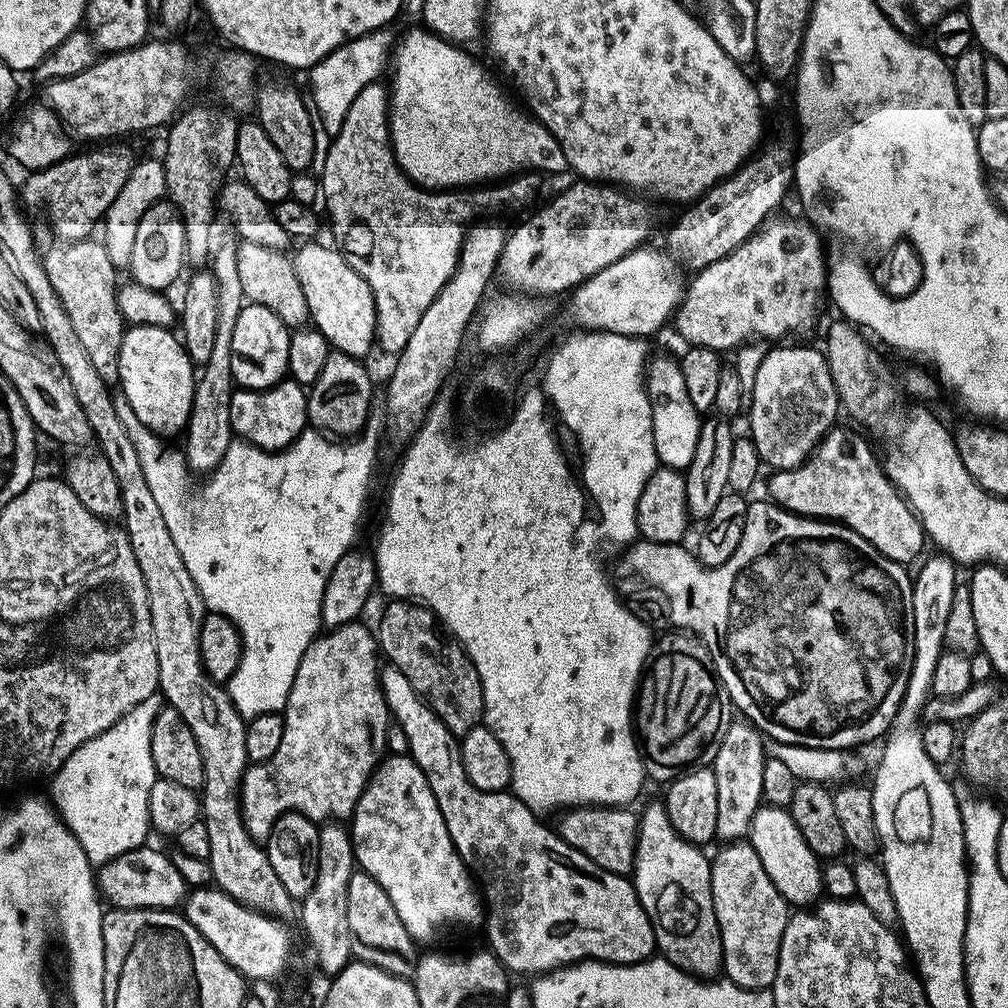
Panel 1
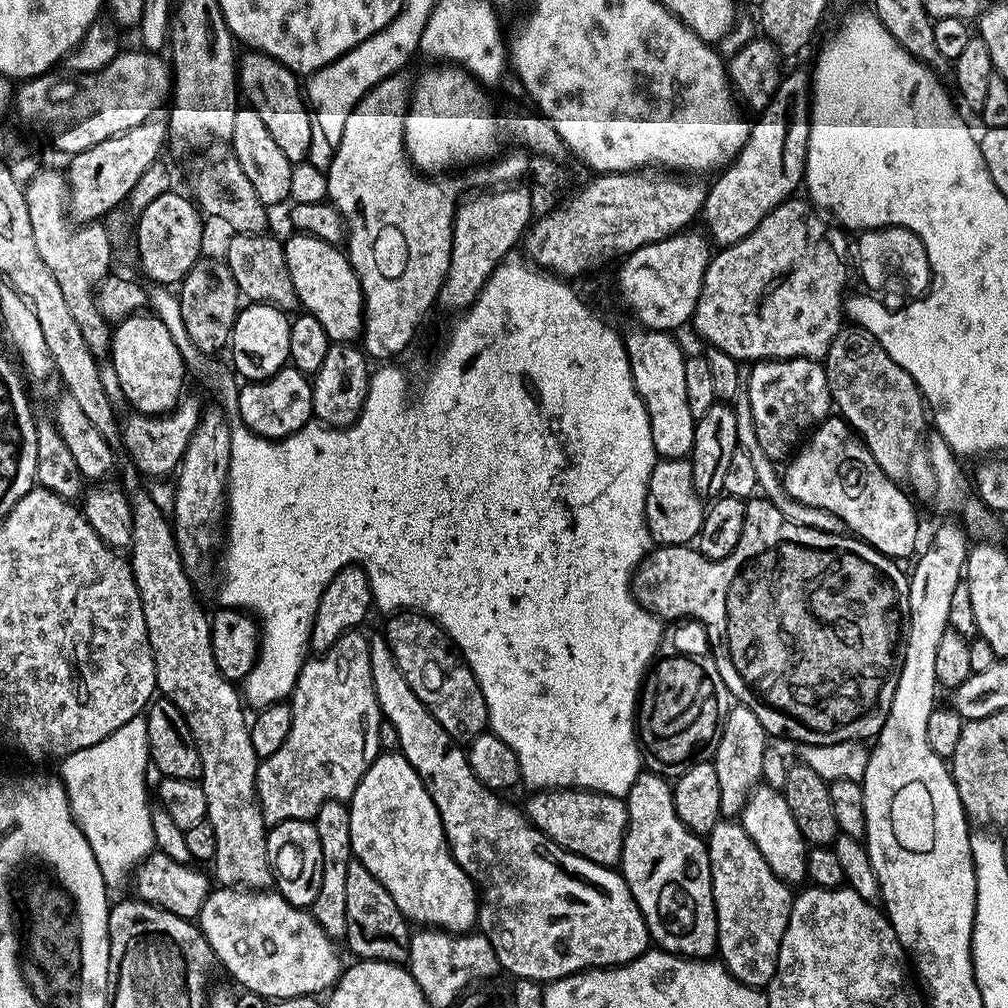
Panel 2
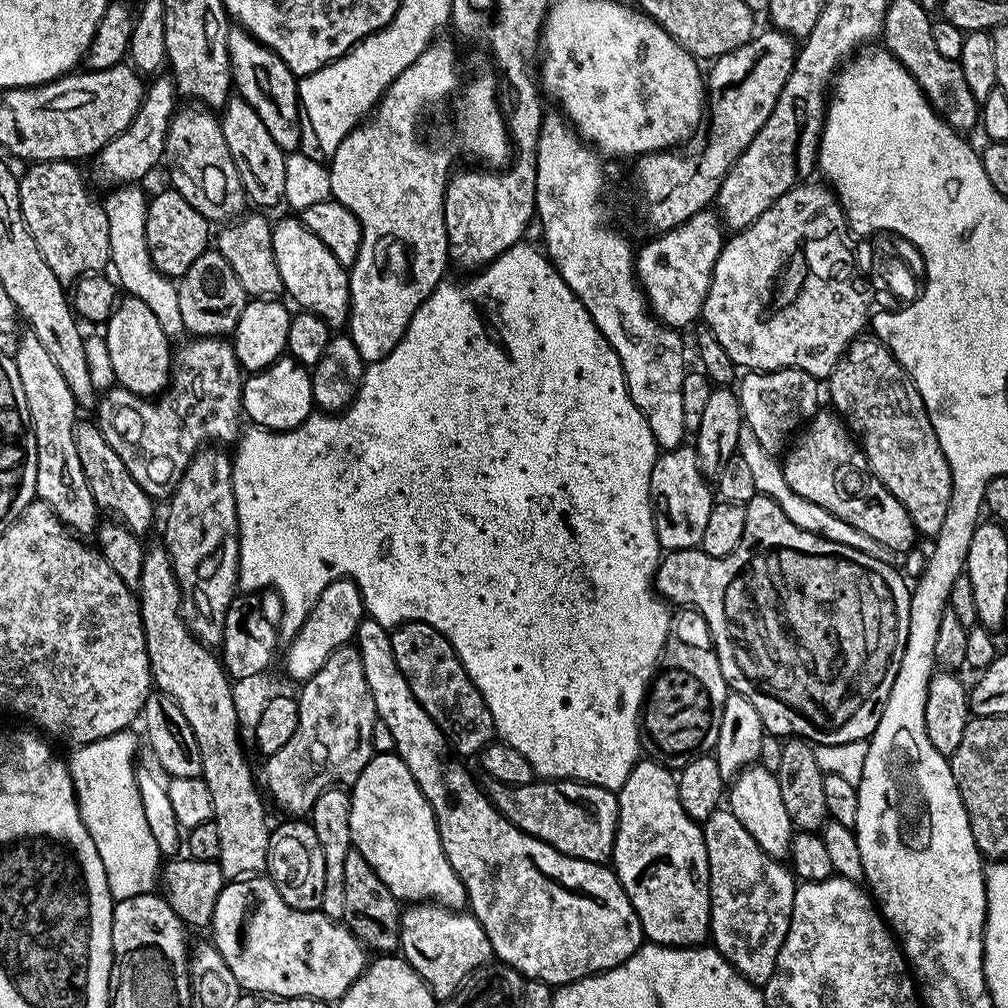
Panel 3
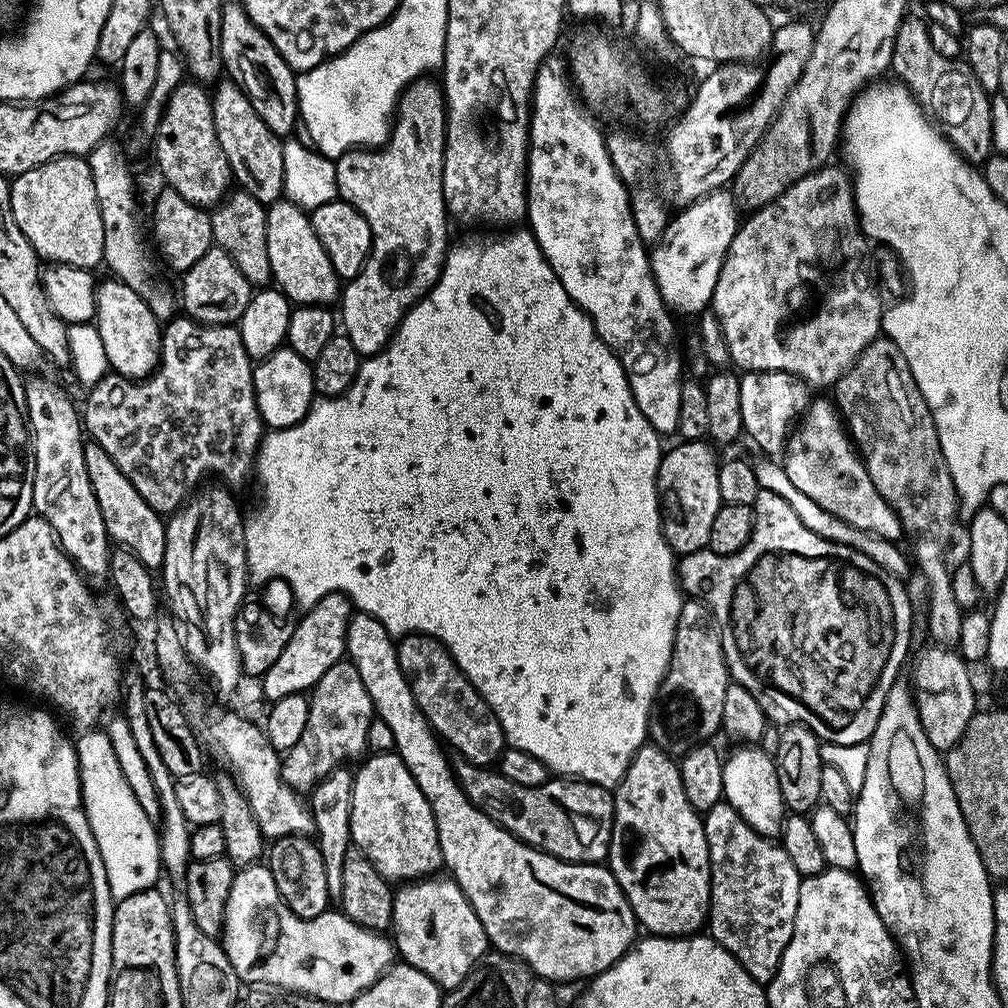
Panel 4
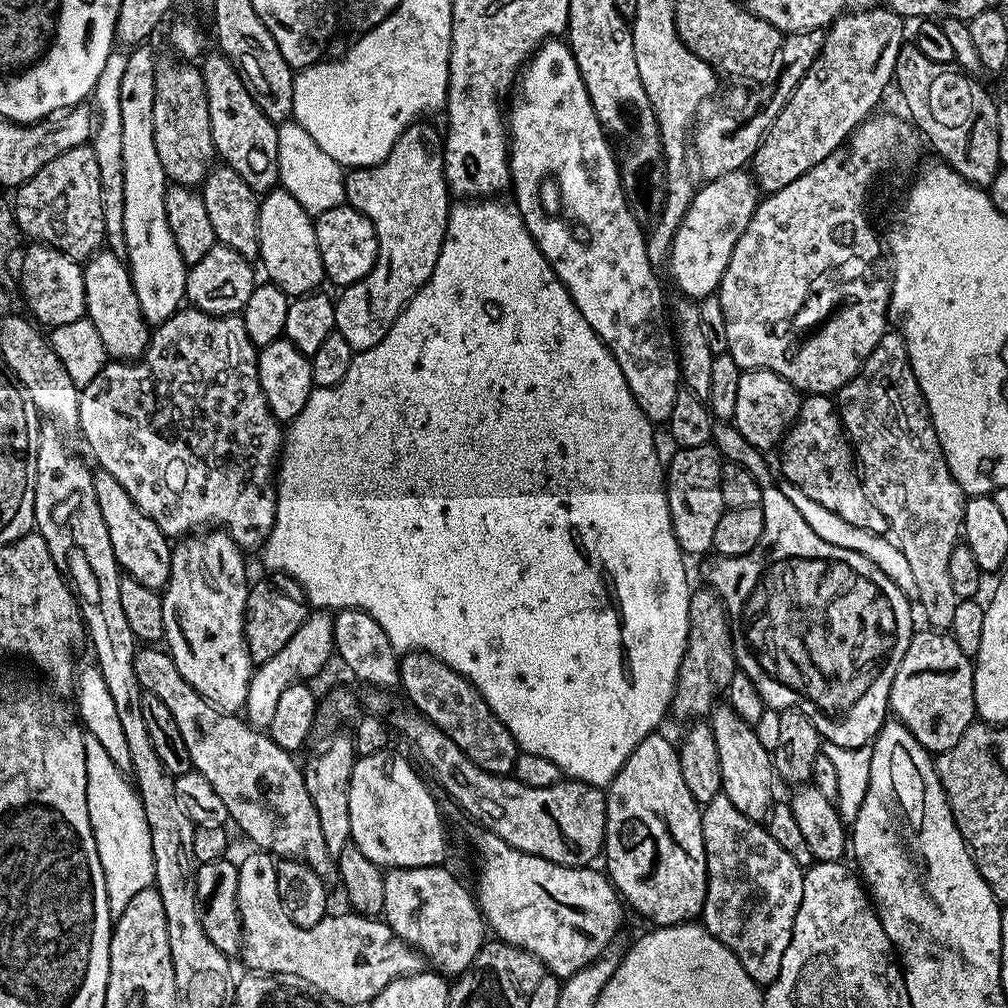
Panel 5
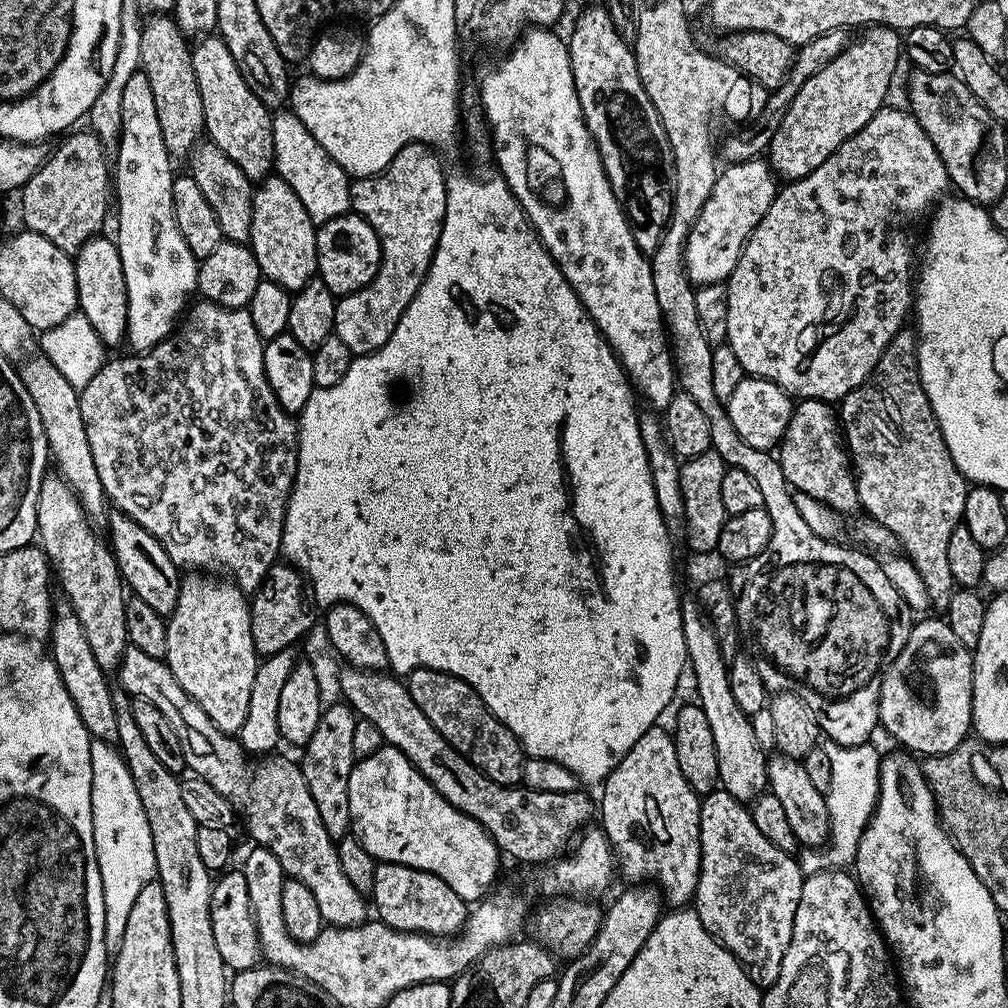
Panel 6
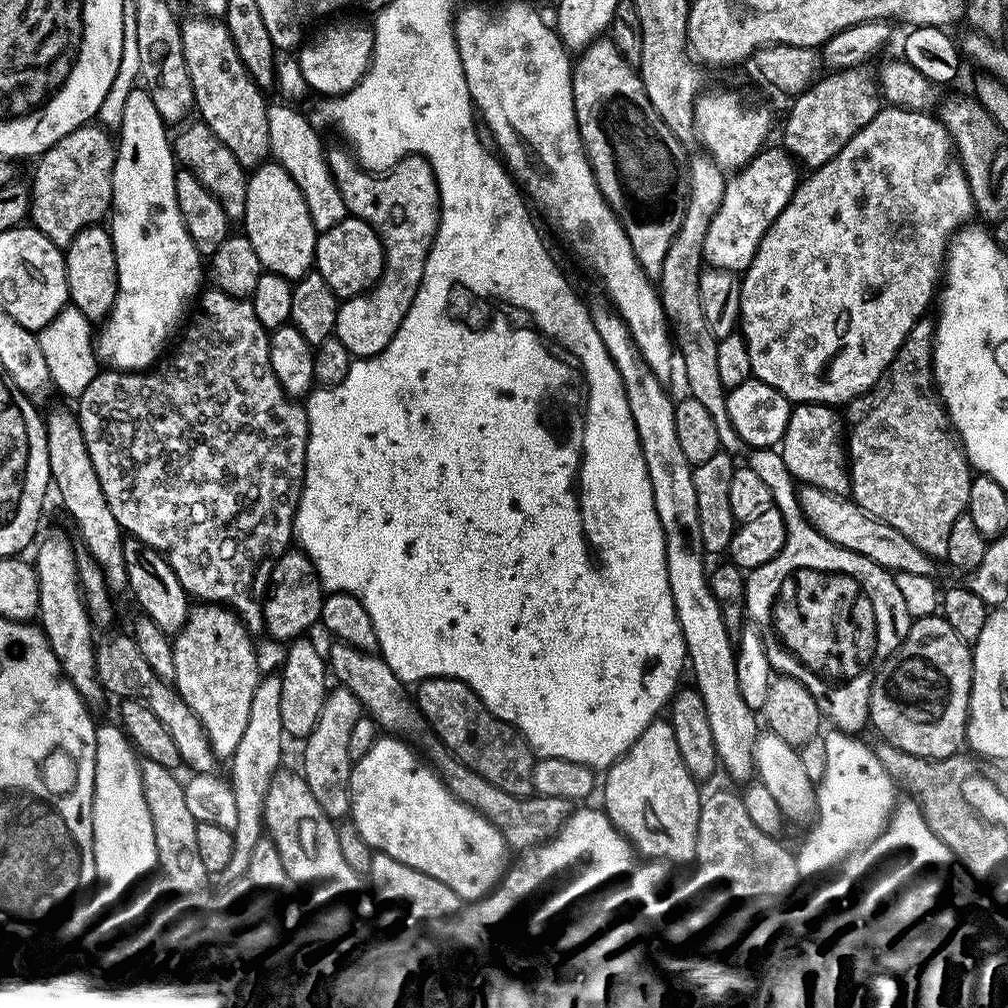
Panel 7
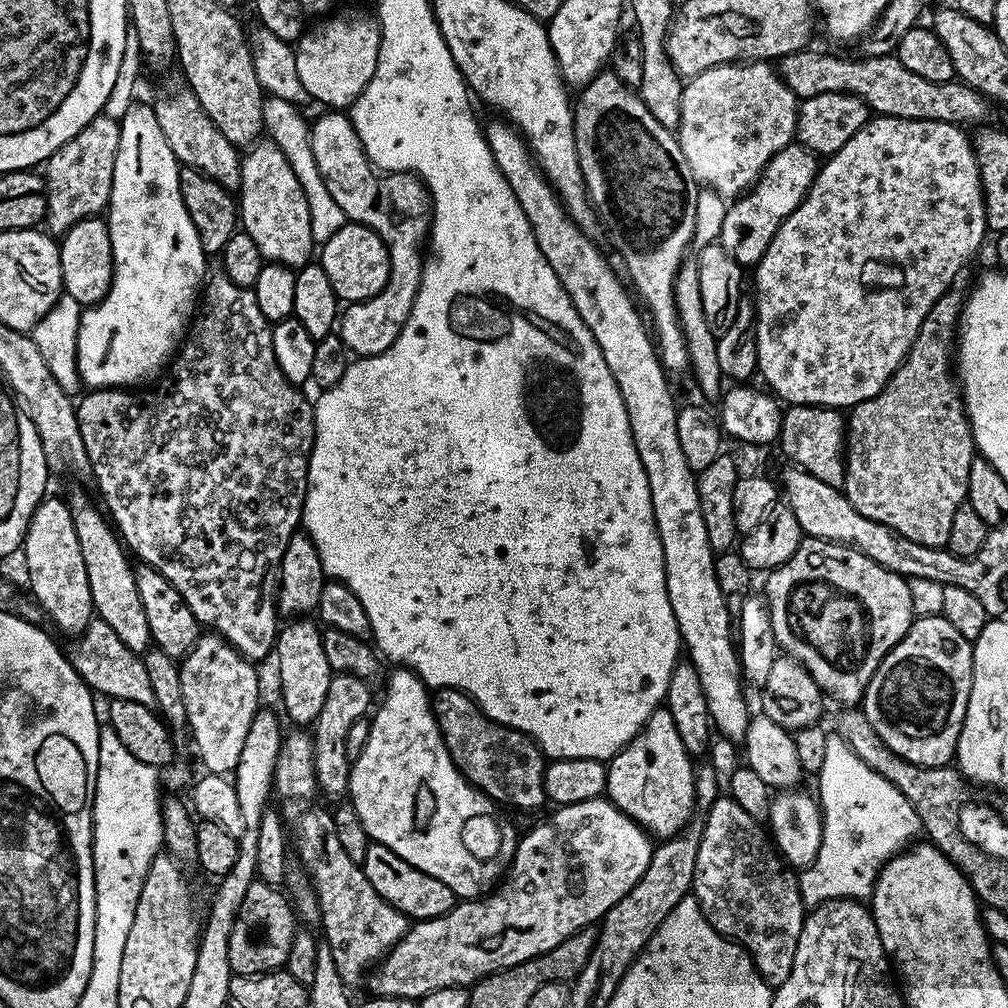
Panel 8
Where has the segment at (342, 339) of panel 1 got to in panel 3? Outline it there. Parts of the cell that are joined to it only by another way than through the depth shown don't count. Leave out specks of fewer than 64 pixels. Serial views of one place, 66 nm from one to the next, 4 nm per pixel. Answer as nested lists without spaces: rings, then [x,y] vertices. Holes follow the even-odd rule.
[[[299,218],[276,220],[272,230],[272,245],[278,272],[282,274],[284,292],[292,295],[305,312],[320,316],[333,329],[340,330],[347,325],[350,305],[348,302],[349,269],[322,246],[319,238]]]

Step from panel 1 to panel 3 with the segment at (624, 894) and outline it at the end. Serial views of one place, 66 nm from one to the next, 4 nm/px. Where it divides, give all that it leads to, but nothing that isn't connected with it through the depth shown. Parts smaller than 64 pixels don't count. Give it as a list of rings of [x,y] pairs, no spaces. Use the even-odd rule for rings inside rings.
[[[371,618],[360,621],[354,637],[354,647],[360,652],[362,666],[368,669],[368,685],[374,698],[376,715],[394,734],[396,755],[406,762],[406,770],[422,790],[426,802],[430,802],[436,816],[442,850],[454,866],[458,878],[468,895],[467,907],[490,938],[493,957],[501,964],[515,968],[521,976],[541,980],[553,986],[572,984],[598,972],[624,964],[642,947],[646,937],[638,914],[621,886],[620,879],[611,867],[570,858],[554,846],[526,834],[508,821],[488,799],[485,789],[472,781],[472,776],[459,764],[447,740],[441,736],[438,726],[422,710],[414,698],[398,662],[394,662],[392,637],[389,629]]]

